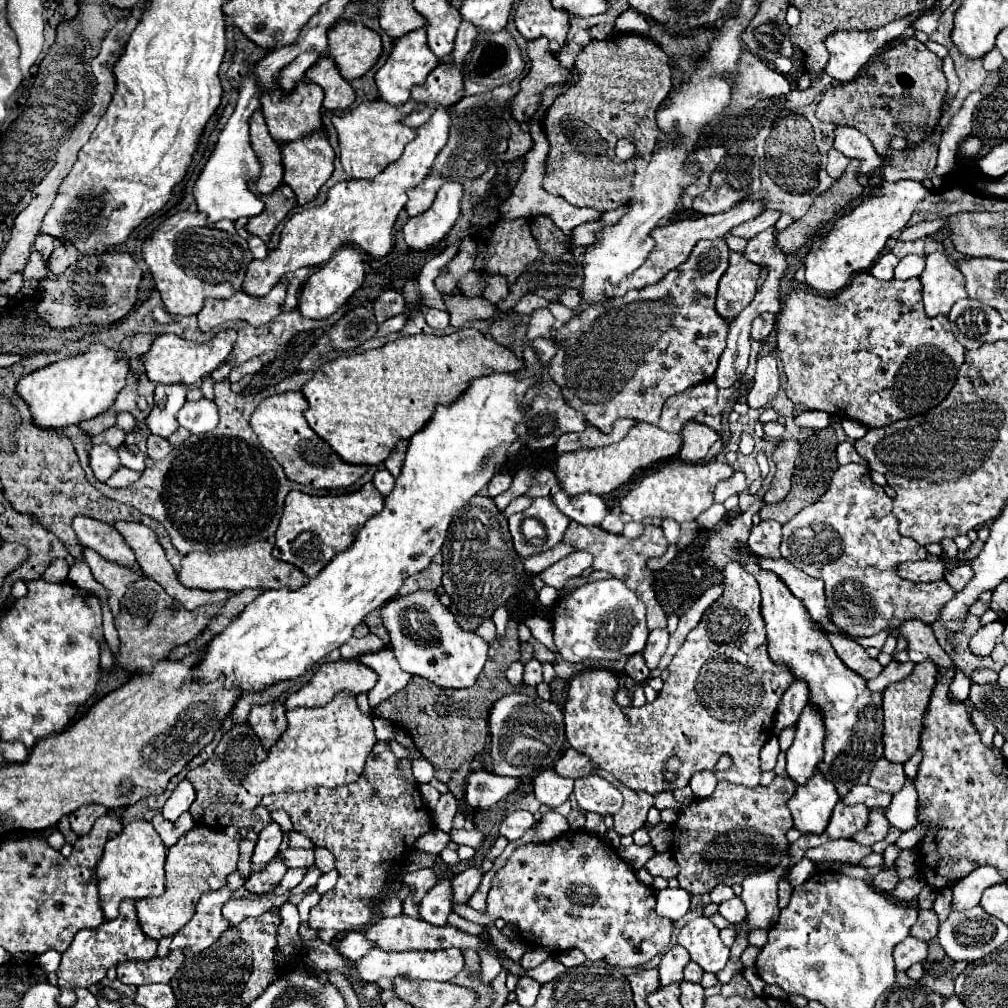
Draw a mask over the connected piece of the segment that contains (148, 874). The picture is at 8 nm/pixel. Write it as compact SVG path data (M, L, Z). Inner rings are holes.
M132 821L128 823L120 835L106 843L102 861L98 863L96 877L98 877L98 891L100 903L106 911L106 919L116 919L118 907L122 899L144 899L144 897L160 897L164 887L164 863L166 863L166 847L156 833L150 821Z

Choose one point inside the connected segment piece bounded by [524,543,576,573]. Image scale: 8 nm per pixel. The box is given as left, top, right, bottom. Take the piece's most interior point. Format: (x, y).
(537, 563)

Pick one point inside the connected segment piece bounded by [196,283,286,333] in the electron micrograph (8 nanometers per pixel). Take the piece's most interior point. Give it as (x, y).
(256, 312)

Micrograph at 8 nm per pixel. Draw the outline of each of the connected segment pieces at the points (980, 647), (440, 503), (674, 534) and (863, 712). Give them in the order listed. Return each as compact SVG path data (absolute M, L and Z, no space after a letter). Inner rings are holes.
M1000 621L980 627L980 631L970 639L970 651L976 657L988 657L994 651L994 647L1002 641L1002 631L1004 631L1004 623Z
M494 373L490 377L474 379L456 403L448 407L438 405L430 423L410 439L402 473L396 479L394 491L386 497L384 509L366 521L352 547L334 555L332 563L300 589L288 591L284 587L278 591L264 591L248 603L244 611L206 645L202 659L198 659L198 667L194 667L194 679L206 683L224 675L224 687L238 689L240 695L246 691L260 693L274 683L304 675L306 669L346 643L352 637L354 627L362 623L370 611L390 601L410 575L428 567L446 539L452 511L458 511L470 501L470 497L478 495L478 491L494 477L496 469L506 461L506 449L516 441L514 427L524 417L518 405L536 381L538 377L516 379L516 373Z
M662 519L662 531L664 531L664 537L668 539L668 543L676 543L678 541L678 535L680 535L680 525L674 521L674 519Z
M742 547L740 551L740 563L756 577L762 591L762 617L768 629L770 659L776 665L790 667L794 679L808 685L808 703L824 715L824 759L818 763L818 771L842 797L850 787L868 783L876 759L882 757L882 695L870 691L866 679L850 671L838 659L828 637L812 625L804 603L800 603L774 573L762 571L754 553L746 553Z

